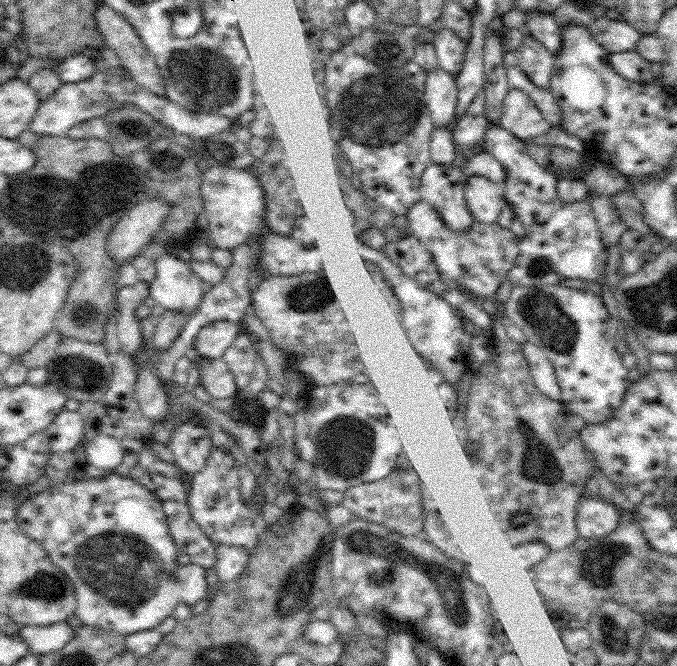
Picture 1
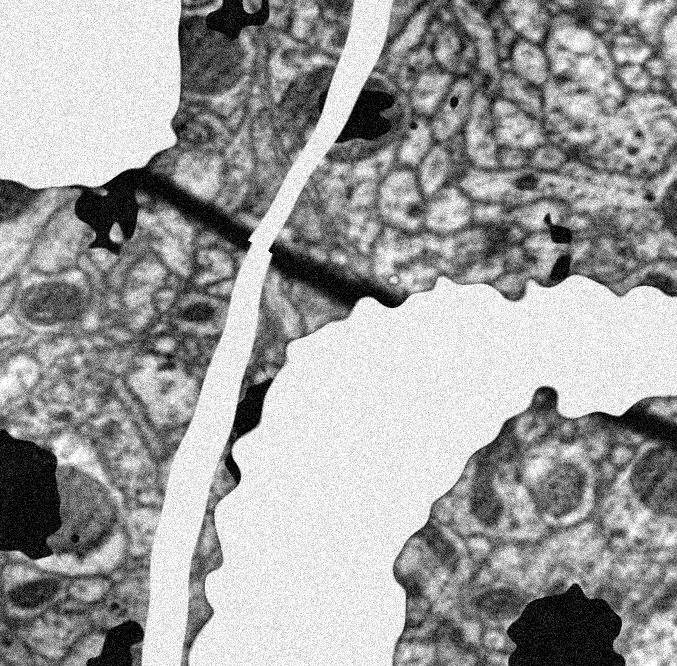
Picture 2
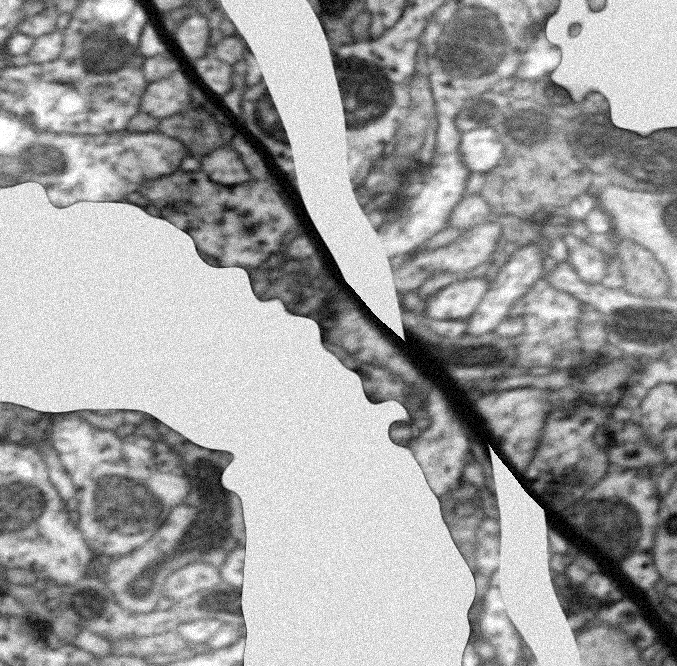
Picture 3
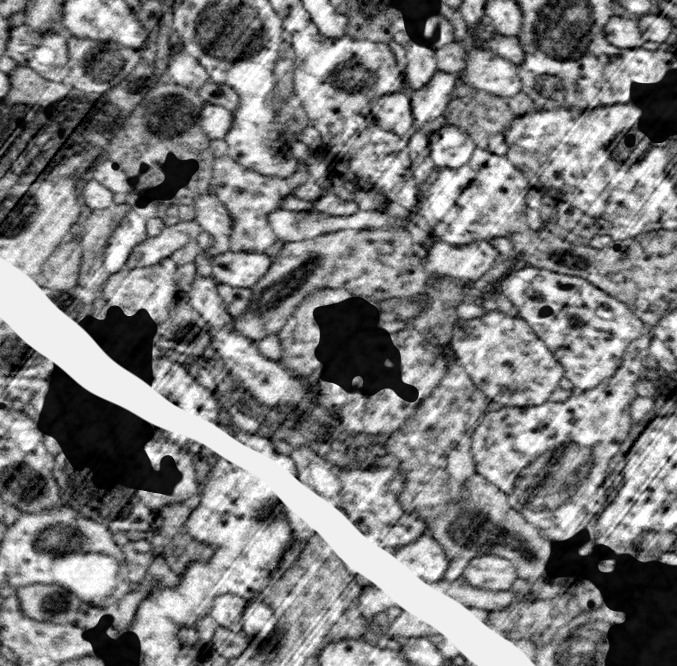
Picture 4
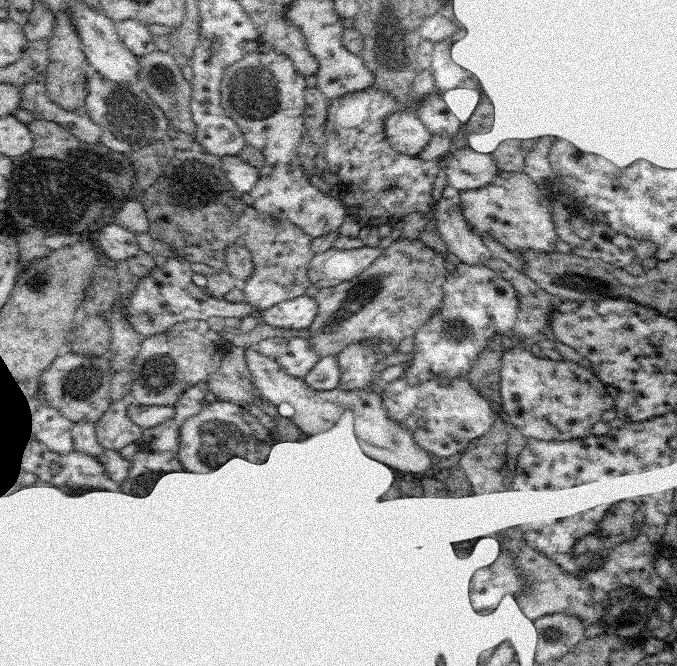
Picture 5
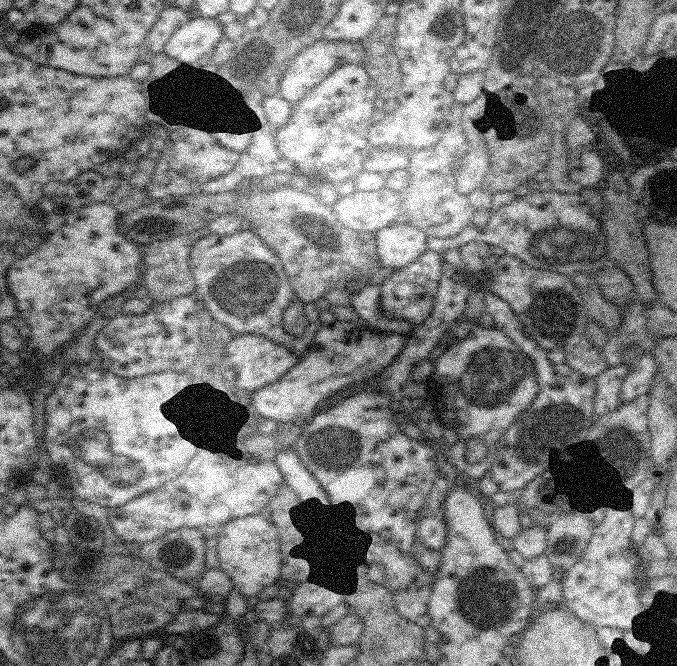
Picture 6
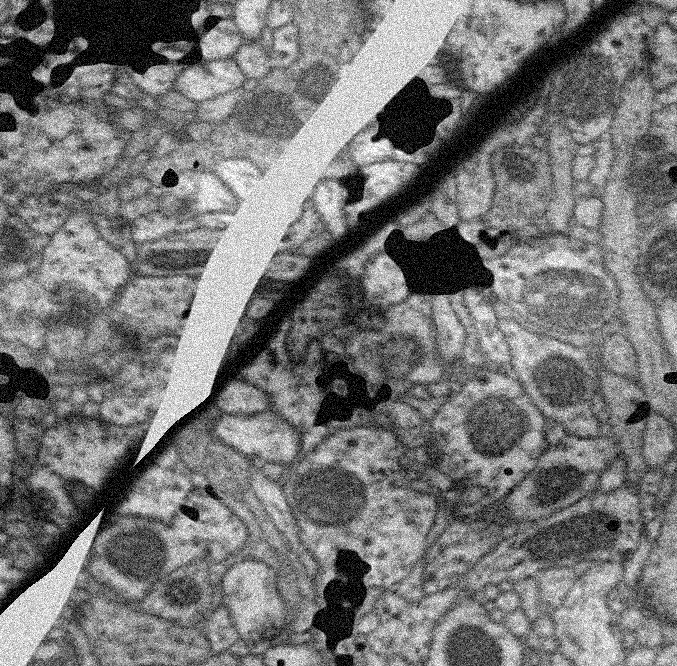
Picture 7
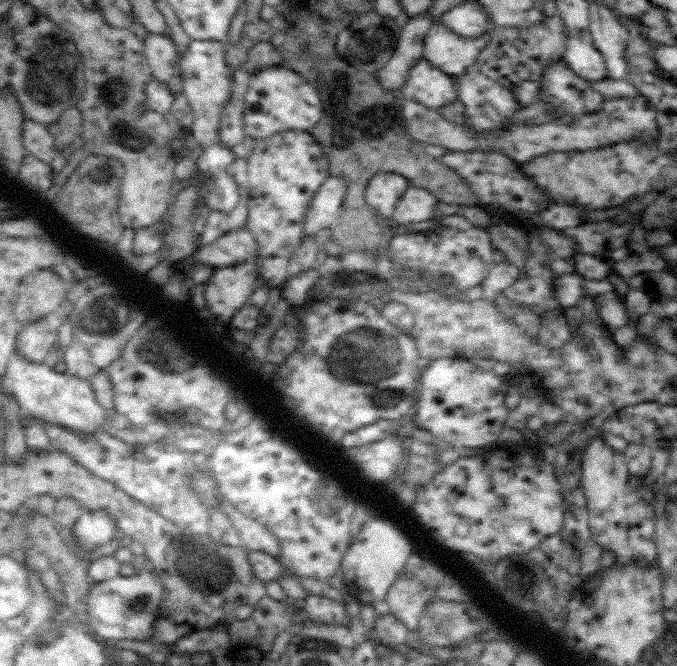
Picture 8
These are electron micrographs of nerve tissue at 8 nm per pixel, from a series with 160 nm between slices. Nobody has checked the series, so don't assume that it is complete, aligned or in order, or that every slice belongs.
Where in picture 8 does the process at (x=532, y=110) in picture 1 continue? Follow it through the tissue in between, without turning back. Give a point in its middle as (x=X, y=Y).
(x=426, y=86)

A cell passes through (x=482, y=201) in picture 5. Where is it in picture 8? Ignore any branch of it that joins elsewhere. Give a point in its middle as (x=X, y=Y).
(x=416, y=205)

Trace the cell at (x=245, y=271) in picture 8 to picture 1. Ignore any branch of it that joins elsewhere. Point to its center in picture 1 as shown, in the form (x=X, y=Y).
(x=215, y=338)

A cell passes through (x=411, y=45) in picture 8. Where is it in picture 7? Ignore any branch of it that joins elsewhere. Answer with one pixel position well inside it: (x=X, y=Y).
(x=252, y=59)

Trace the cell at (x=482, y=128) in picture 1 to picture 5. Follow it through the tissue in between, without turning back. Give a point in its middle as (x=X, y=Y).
(x=450, y=223)

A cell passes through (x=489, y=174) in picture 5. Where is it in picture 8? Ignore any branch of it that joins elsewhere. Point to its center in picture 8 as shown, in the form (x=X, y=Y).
(x=383, y=192)

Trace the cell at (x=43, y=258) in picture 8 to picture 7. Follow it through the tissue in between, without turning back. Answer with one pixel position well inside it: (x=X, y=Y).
(x=658, y=441)

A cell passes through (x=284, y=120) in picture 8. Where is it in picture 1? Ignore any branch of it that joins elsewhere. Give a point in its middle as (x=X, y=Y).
(x=444, y=188)

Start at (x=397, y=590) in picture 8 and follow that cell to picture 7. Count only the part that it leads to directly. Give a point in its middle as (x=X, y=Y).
(x=220, y=631)

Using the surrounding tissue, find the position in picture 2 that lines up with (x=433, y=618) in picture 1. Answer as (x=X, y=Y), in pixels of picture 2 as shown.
(x=438, y=589)

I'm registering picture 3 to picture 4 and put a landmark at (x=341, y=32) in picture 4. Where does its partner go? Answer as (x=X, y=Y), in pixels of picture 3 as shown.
(x=369, y=47)

